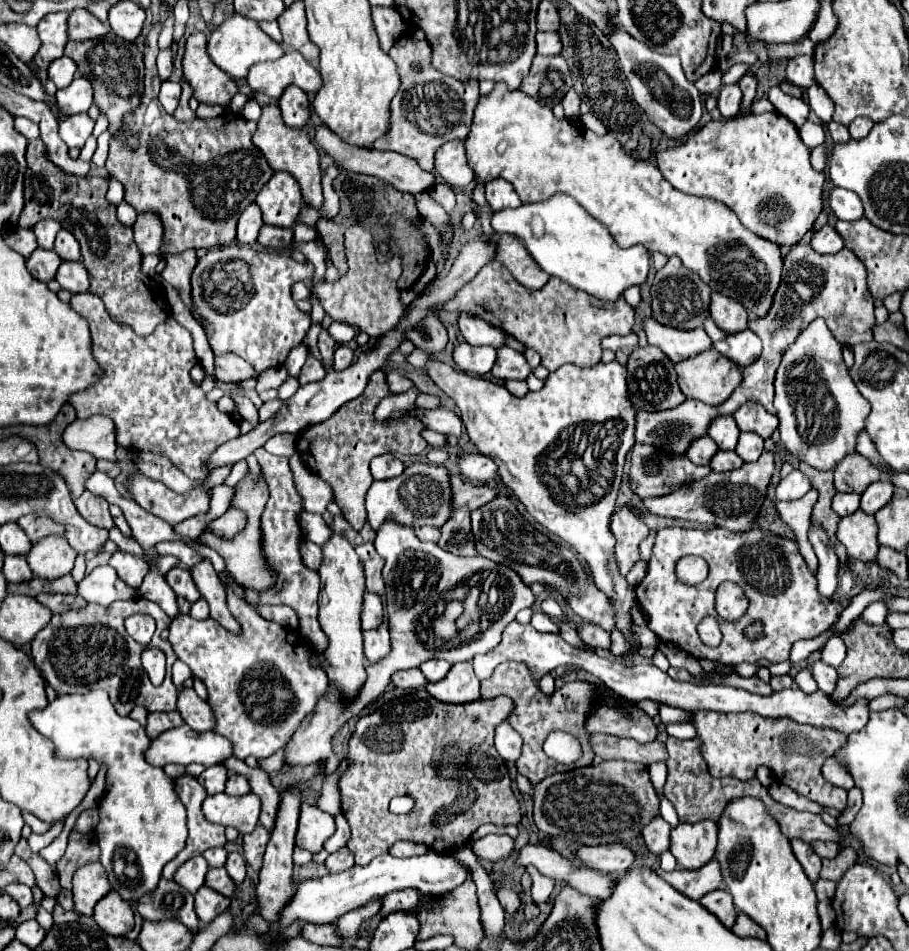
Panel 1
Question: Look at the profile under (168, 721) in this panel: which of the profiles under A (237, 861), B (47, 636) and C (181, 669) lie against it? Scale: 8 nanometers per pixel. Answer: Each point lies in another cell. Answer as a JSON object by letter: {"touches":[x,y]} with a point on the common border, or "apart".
{"A":"apart","B":{"touches":[161,711]},"C":"apart"}

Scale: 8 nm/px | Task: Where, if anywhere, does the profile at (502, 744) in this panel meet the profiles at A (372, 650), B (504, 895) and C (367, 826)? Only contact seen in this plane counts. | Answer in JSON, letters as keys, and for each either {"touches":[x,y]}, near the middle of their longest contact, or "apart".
{"A":"apart","B":"apart","C":{"touches":[493,741]}}

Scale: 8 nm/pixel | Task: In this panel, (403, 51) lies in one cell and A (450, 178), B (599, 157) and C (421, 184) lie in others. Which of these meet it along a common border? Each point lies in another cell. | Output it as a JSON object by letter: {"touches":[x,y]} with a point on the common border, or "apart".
{"A":{"touches":[440,146]},"B":{"touches":[472,118]},"C":{"touches":[404,156]}}

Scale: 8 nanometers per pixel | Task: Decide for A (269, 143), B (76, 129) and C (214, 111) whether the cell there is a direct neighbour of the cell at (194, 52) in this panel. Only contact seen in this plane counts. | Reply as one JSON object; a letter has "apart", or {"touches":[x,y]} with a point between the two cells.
{"A":"apart","B":"apart","C":{"touches":[211,104]}}

